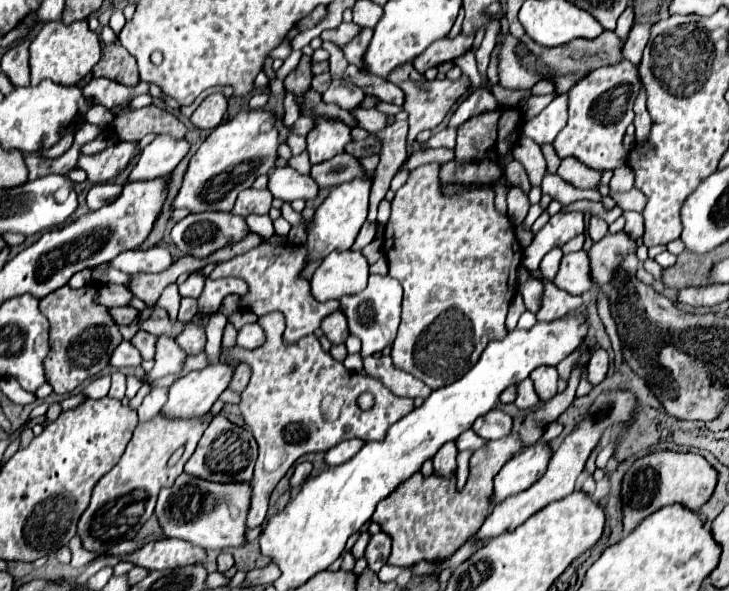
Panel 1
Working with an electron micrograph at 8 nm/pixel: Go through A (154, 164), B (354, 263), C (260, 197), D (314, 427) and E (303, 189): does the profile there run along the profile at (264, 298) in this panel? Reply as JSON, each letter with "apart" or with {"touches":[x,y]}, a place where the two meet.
{"A":"apart","B":{"touches":[318,299]},"C":"apart","D":{"touches":[284,327]},"E":"apart"}

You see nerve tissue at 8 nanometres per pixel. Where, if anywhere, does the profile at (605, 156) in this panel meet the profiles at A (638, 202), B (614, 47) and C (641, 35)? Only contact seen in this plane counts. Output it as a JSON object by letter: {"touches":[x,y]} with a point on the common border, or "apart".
{"A":"apart","B":{"touches":[595,69]},"C":{"touches":[630,61]}}

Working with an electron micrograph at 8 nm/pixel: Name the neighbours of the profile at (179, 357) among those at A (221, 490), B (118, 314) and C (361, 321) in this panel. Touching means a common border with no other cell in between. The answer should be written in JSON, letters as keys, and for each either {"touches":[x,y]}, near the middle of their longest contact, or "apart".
{"A":"apart","B":"apart","C":"apart"}

